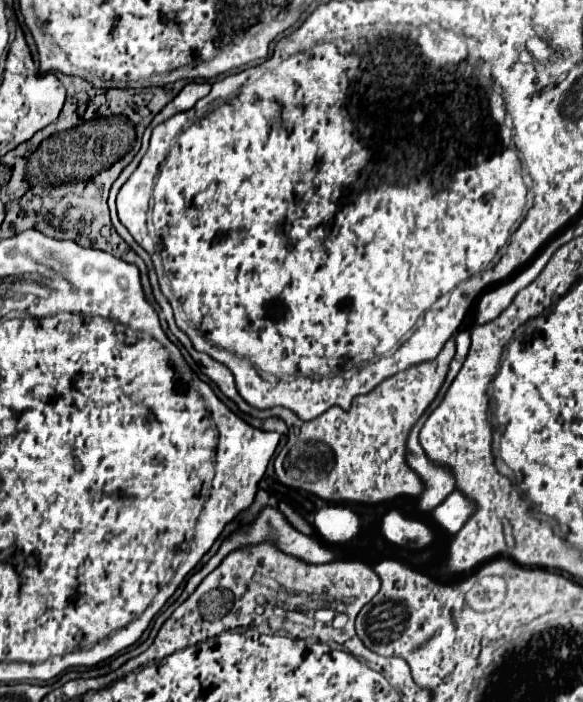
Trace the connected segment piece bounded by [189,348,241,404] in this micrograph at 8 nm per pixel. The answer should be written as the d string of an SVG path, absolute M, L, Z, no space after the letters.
M191 348L189 352L191 352L193 360L199 364L201 372L203 372L209 380L213 380L213 382L219 386L219 390L221 390L229 400L233 400L233 402L237 404L237 402L241 400L241 396L239 396L239 392L237 392L237 388L235 388L231 370L227 370L227 366L215 362L213 358L209 358L209 356L203 354L203 352L195 352L193 348Z

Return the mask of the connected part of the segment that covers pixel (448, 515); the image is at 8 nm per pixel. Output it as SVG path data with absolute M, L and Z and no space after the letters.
M453 492L445 498L445 502L431 510L431 520L447 534L457 534L463 522L467 522L467 514L471 514L471 510L473 506L467 506L467 498L463 498L459 492Z

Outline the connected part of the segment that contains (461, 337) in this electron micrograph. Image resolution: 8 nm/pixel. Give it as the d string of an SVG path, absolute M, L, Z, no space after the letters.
M461 330L459 334L455 334L455 356L451 360L451 366L449 366L449 372L447 372L447 382L455 378L455 374L459 372L461 364L465 362L465 356L469 352L469 344L471 344L471 338L469 338L469 330Z

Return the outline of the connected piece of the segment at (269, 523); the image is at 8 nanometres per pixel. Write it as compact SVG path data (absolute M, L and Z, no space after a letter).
M265 508L265 510L261 510L261 514L257 516L255 524L251 524L251 526L247 526L247 528L243 528L243 530L235 532L231 538L227 538L227 540L221 544L219 552L217 552L217 554L215 554L215 556L213 556L213 558L211 558L211 560L209 560L207 564L199 570L199 572L195 572L195 574L187 580L187 586L185 586L185 590L180 597L171 606L165 609L163 613L156 617L153 628L151 629L146 641L113 658L110 663L111 669L115 670L119 668L129 659L134 658L147 650L147 648L149 648L149 646L154 642L154 639L161 626L165 623L165 620L171 616L175 609L179 607L190 596L190 594L195 592L195 588L201 584L201 580L203 580L205 576L209 576L209 574L211 574L219 564L221 564L221 560L223 560L231 550L239 550L239 548L247 548L247 546L255 546L255 544L263 544L263 542L273 542L273 544L275 544L279 550L283 550L287 556L293 556L293 558L297 558L297 560L301 560L301 562L305 562L305 564L325 564L325 562L331 562L331 560L335 560L335 558L337 558L337 552L335 552L331 546L323 544L321 540L317 540L317 538L313 538L313 536L305 536L305 534L301 534L301 532L293 530L293 526L285 520L285 516L283 516L277 508Z

